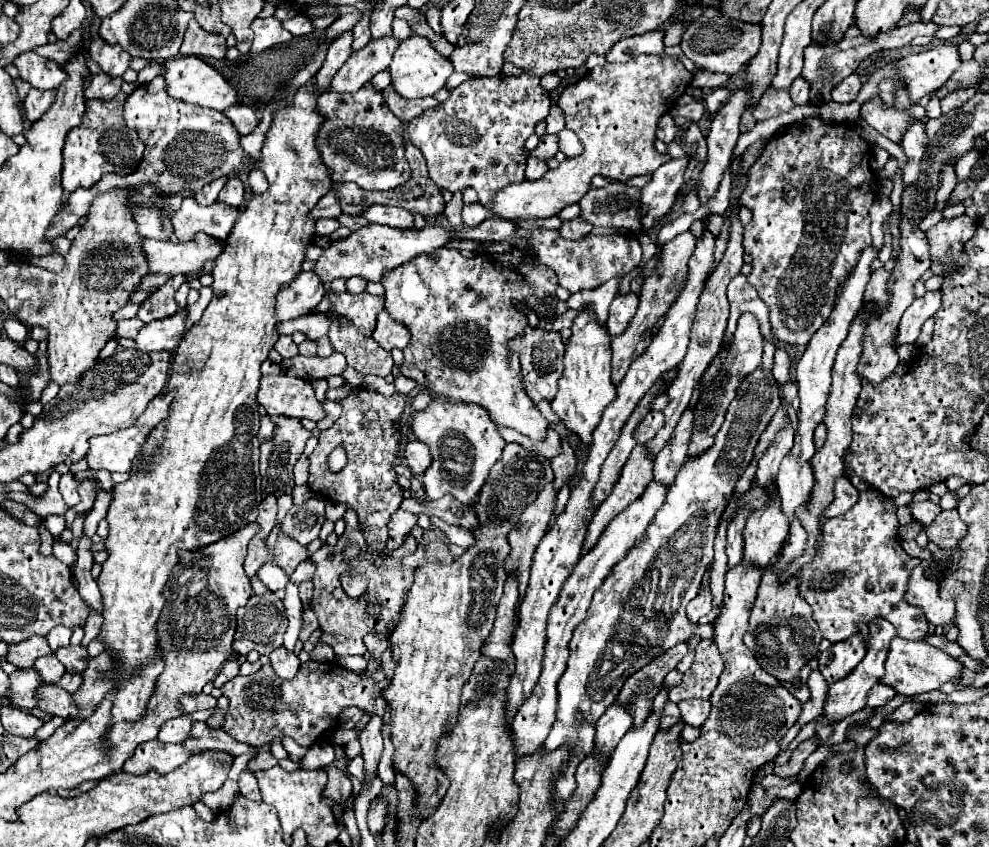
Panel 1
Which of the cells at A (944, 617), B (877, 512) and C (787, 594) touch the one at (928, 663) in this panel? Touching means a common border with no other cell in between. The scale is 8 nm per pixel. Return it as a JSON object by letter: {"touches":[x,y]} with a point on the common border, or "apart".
{"A":"apart","B":{"touches":[909,639]},"C":"apart"}

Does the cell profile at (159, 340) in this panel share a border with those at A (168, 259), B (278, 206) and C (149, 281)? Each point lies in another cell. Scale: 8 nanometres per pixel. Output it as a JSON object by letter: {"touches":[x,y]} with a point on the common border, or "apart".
{"A":"apart","B":{"touches":[180,341]},"C":"apart"}

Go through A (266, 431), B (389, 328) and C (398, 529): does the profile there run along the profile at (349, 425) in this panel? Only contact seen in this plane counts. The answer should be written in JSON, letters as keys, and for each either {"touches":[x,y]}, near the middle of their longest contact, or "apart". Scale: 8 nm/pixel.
{"A":"apart","B":"apart","C":{"touches":[387,528]}}

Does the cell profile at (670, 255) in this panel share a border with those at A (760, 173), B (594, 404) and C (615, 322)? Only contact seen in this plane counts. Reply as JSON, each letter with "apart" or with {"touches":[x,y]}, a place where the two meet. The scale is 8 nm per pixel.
{"A":"apart","B":{"touches":[611,362]},"C":{"touches":[630,320]}}

